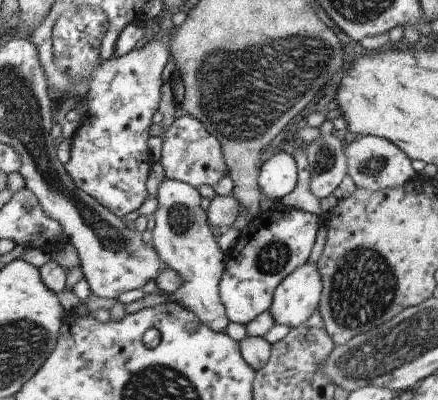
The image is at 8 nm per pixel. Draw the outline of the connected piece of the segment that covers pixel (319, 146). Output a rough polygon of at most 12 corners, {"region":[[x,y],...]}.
{"region":[[325,120],[304,145],[308,189],[318,201],[347,177],[345,146]]}

